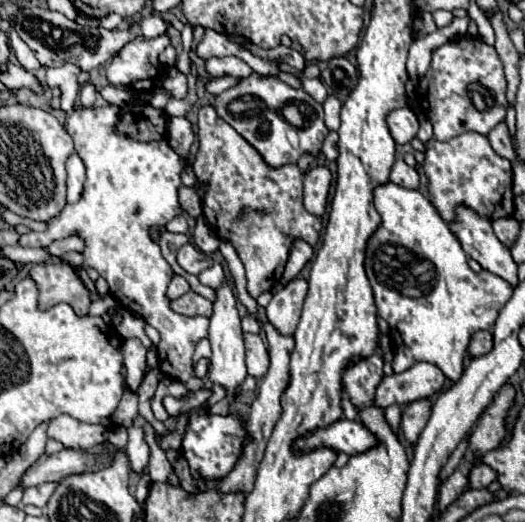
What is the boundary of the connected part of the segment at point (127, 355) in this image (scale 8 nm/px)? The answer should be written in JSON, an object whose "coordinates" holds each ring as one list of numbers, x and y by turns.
{"coordinates":[[128,338,122,344,122,356,128,368,128,384,132,390,136,390,146,368,146,346,138,338]]}

